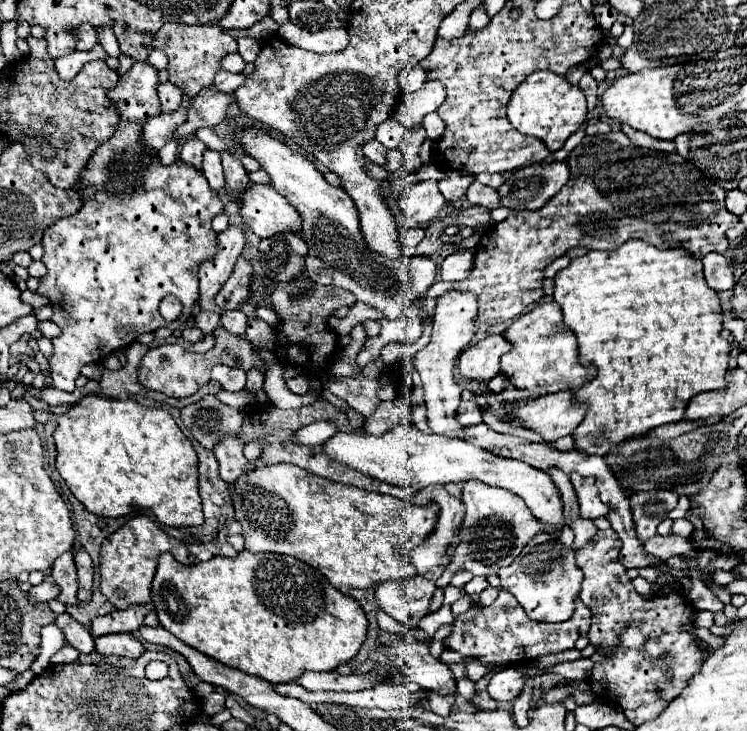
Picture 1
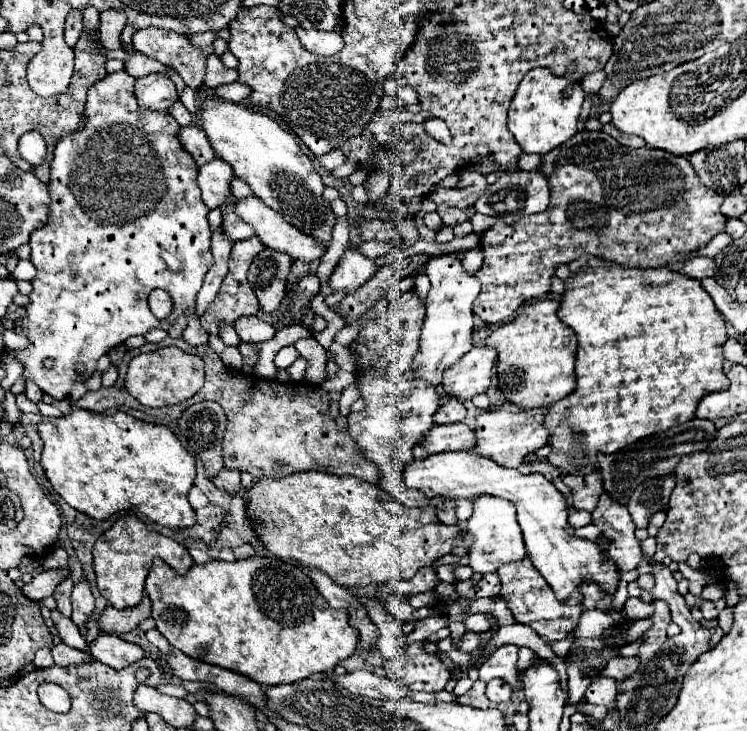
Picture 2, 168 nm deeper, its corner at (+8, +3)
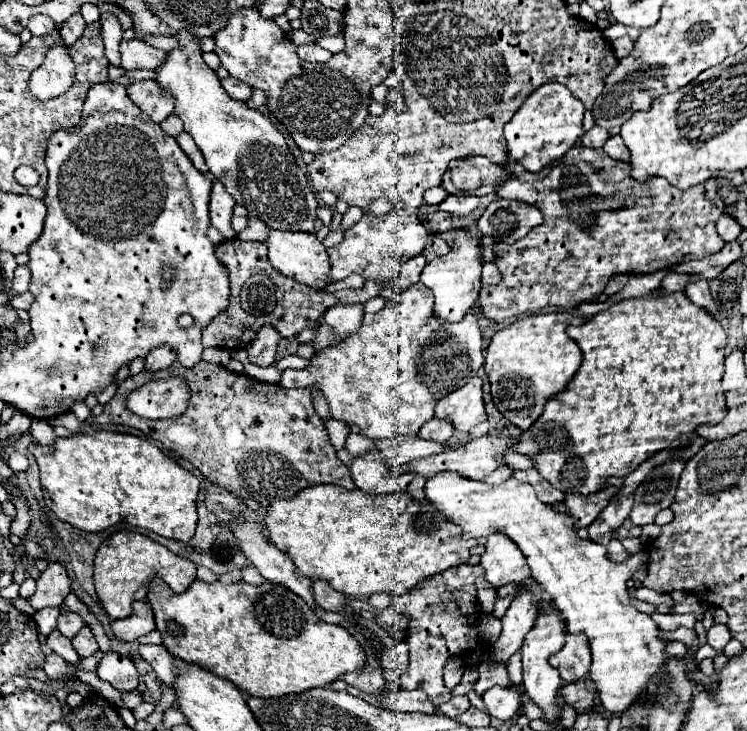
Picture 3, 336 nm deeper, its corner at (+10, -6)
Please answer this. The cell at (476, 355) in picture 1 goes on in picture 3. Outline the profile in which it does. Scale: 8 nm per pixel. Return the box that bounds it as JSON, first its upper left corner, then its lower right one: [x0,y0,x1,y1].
[436,375,486,431]

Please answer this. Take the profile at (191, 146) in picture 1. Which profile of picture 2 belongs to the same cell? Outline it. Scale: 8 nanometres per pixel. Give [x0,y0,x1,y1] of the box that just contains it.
[180,124,216,166]

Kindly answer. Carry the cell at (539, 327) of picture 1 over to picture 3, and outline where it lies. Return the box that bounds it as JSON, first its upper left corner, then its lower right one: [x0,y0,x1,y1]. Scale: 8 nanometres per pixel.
[484,311,584,431]

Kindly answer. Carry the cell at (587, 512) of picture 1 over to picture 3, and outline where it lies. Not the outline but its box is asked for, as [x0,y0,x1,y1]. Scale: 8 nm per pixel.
[564,487,614,527]

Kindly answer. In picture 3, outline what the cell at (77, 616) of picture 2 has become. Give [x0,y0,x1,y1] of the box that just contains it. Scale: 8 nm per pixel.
[72,625,98,657]

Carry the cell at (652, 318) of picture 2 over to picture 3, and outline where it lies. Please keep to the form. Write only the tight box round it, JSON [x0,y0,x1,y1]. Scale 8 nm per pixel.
[518,293,726,493]

